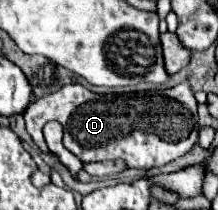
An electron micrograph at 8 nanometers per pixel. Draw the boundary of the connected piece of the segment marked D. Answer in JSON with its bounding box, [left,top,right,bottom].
[25,81,199,167]

